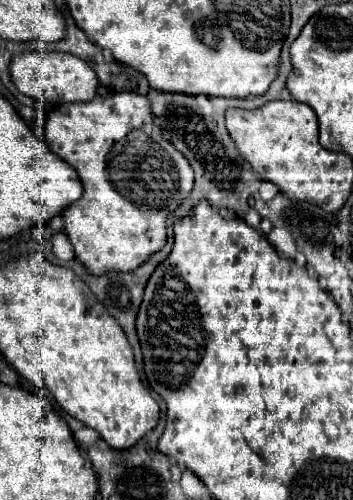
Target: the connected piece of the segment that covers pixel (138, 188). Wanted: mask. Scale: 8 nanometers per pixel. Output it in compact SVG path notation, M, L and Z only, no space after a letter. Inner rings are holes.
M134 92L96 96L94 102L54 108L47 114L44 124L35 123L43 125L50 150L74 166L84 184L84 196L62 212L66 234L74 246L76 258L94 276L112 270L132 272L148 262L152 254L166 244L168 214L172 214L194 188L194 172L188 158L162 136L162 128L154 124L148 100Z

